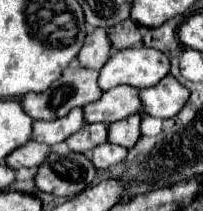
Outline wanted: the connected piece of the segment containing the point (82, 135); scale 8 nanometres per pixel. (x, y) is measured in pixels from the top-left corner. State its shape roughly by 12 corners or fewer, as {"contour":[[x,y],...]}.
{"contour":[[89,123],[67,139],[75,153],[107,141],[107,123]]}

